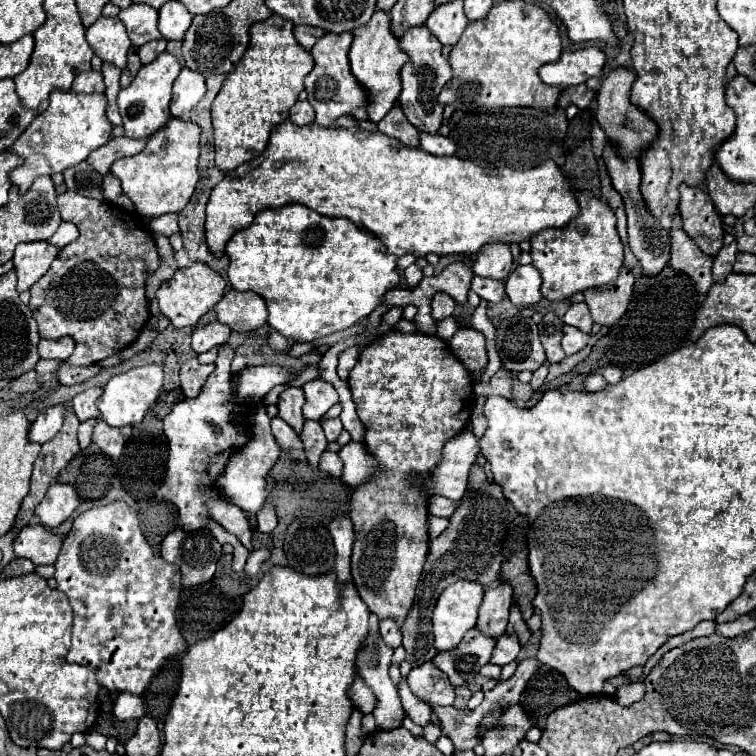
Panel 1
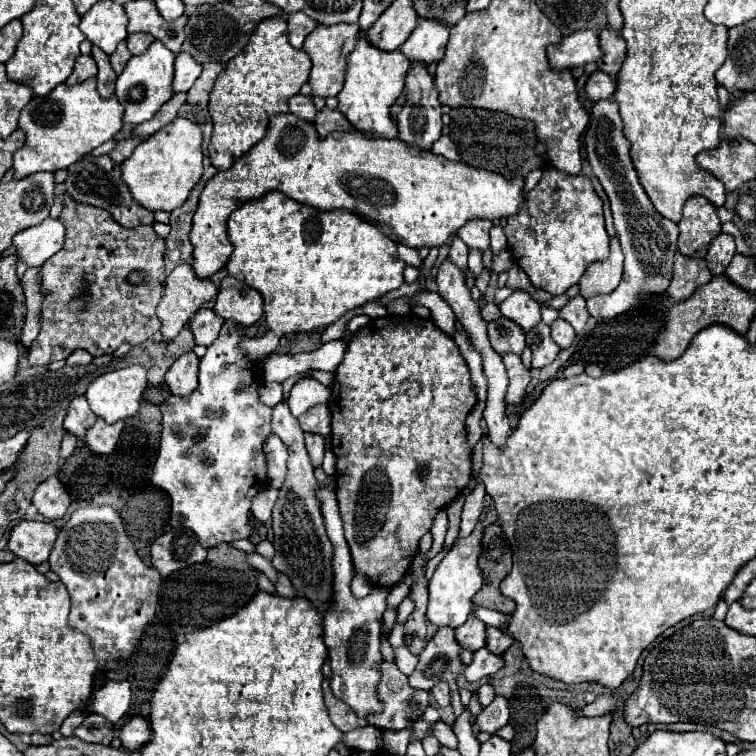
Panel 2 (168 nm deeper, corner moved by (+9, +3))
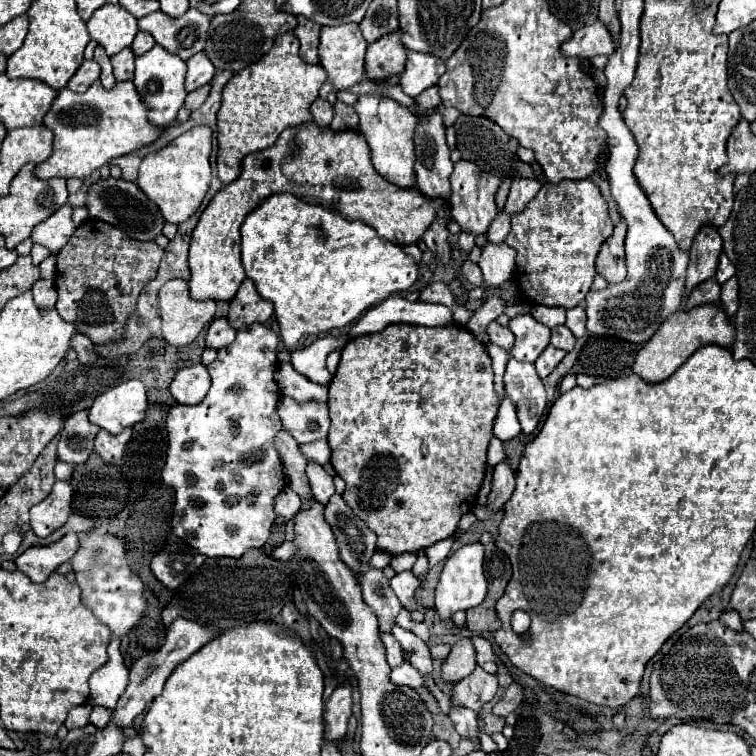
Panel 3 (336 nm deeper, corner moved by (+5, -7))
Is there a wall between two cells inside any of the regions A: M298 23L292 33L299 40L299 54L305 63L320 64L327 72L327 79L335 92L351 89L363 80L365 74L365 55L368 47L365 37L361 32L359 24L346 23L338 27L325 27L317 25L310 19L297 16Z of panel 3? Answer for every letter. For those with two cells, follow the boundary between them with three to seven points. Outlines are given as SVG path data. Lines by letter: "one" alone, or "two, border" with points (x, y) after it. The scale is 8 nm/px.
A: two, border (322, 26), (319, 32), (317, 47), (318, 63)

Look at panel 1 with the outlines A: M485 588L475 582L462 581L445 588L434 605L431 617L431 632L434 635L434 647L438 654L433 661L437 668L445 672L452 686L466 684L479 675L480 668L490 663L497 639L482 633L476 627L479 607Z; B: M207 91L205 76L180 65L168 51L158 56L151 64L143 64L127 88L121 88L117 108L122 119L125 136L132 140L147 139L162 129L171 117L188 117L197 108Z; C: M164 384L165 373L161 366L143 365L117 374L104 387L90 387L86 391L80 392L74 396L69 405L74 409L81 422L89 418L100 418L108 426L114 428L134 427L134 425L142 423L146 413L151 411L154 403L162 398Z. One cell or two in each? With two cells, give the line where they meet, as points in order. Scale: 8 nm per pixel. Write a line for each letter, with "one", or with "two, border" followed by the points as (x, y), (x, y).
A: two, border (475, 627), (472, 627), (462, 637), (456, 647), (438, 652)
B: two, border (182, 66), (173, 81), (170, 94), (168, 108), (171, 116)
C: two, border (103, 387), (103, 391), (96, 400), (100, 417)

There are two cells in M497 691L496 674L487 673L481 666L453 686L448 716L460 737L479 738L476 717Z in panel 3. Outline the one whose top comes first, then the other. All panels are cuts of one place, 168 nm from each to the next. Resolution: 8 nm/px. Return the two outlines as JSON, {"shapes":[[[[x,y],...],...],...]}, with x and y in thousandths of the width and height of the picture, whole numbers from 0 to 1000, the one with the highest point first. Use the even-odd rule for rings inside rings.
{"shapes":[[[[631,881],[622,893],[599,907],[597,930],[635,943],[642,930],[653,925],[657,914],[656,892],[644,890],[636,881]]],[[[594,934],[594,952],[599,955],[601,962],[608,975],[634,976],[632,958],[630,948],[634,946],[628,939],[622,939],[612,934]]]]}

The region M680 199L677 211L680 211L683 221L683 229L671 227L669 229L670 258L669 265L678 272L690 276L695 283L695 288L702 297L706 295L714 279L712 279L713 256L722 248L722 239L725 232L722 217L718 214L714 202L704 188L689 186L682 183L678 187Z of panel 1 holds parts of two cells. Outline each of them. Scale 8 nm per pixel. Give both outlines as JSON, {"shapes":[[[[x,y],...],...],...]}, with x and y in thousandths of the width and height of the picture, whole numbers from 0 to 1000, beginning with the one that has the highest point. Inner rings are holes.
{"shapes":[[[[902,242],[897,247],[903,304],[935,339],[947,339],[955,328],[959,307],[955,287],[931,249]]],[[[888,300],[885,316],[885,351],[892,357],[913,365],[921,385],[931,393],[944,374],[940,360],[943,340],[931,336],[903,303]]]]}

